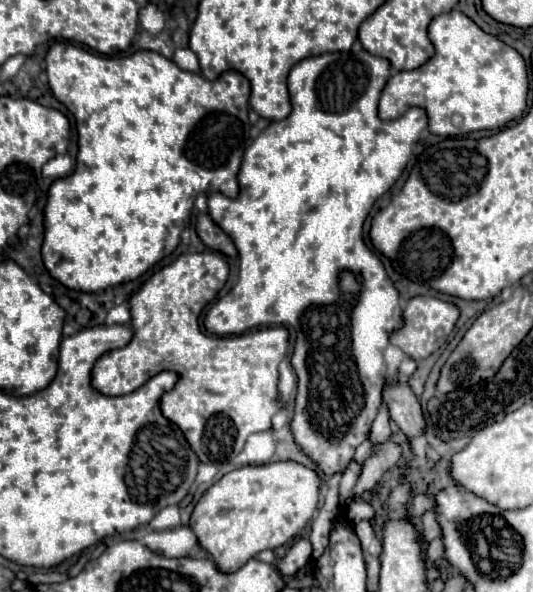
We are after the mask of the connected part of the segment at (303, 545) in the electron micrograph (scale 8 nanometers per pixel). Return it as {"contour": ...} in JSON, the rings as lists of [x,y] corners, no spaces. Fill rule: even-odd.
{"contour":[[[301,538],[293,542],[293,546],[287,550],[287,554],[279,560],[277,568],[285,576],[293,576],[299,568],[303,568],[311,558],[311,542],[307,538]]]}

